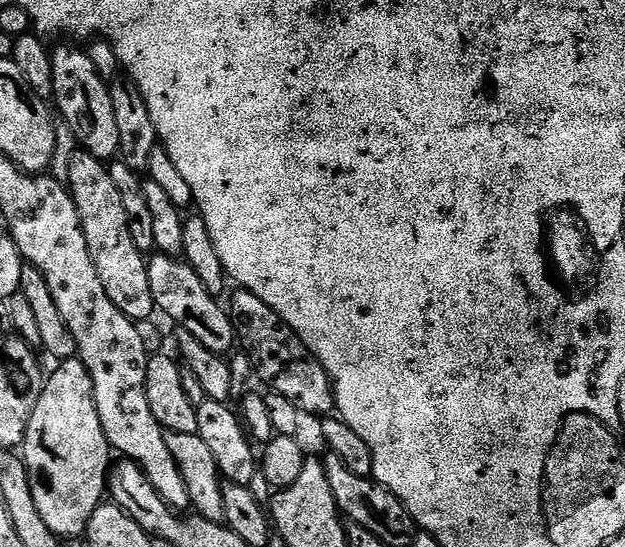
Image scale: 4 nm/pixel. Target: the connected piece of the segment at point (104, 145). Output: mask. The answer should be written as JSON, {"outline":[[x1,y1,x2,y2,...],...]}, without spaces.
{"outline":[[69,45,52,50,54,93,53,101,64,115,66,126,73,131,76,142,91,156,110,162,119,155,120,134,113,110,108,82,102,79,96,63,83,51]]}

